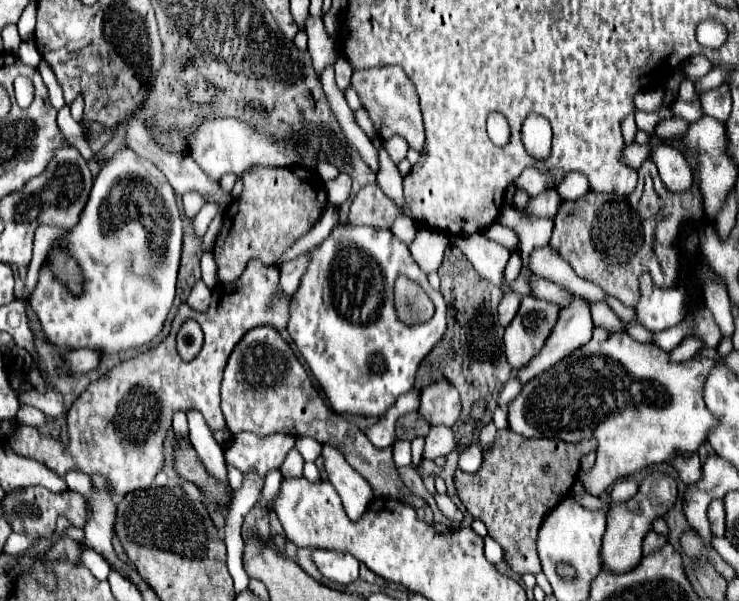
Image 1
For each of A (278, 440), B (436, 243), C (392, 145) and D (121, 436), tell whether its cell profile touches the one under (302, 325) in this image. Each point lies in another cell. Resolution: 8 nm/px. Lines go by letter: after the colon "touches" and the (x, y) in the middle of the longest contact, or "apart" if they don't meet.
A: apart
B: touches (416, 262)
C: apart
D: touches (288, 314)

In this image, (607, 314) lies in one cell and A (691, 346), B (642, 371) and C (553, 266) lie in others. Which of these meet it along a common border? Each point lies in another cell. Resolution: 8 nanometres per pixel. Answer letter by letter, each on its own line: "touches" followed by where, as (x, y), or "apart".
A: apart
B: touches (609, 330)
C: touches (597, 301)

